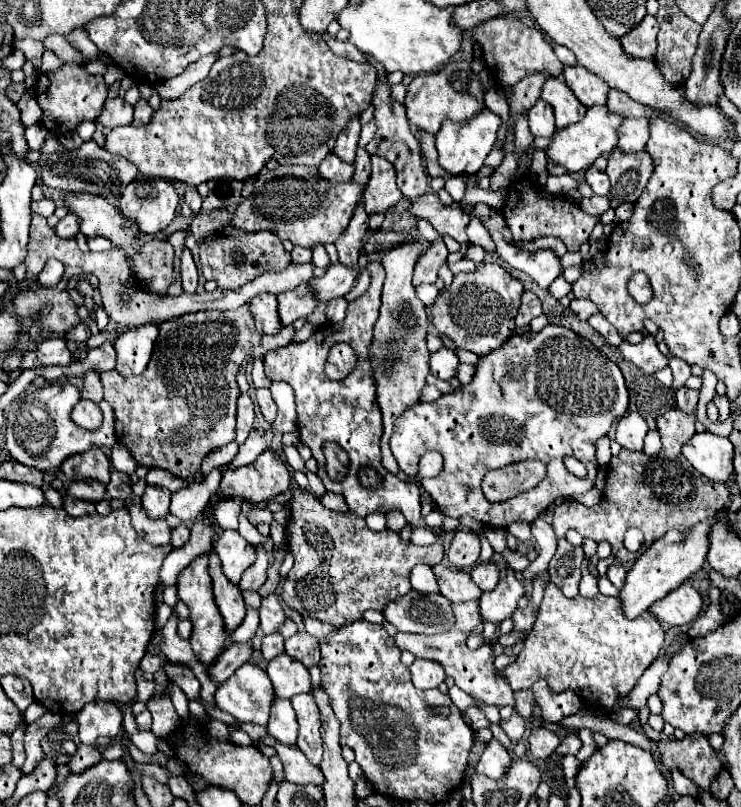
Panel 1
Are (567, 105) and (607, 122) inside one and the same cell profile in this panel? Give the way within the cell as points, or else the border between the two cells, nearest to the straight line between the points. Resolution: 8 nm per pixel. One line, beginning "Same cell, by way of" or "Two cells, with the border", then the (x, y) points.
Two cells, with the border (557, 131), (563, 130), (564, 128), (571, 126), (572, 124), (580, 123), (580, 120), (584, 119), (584, 116), (586, 115), (588, 108)

